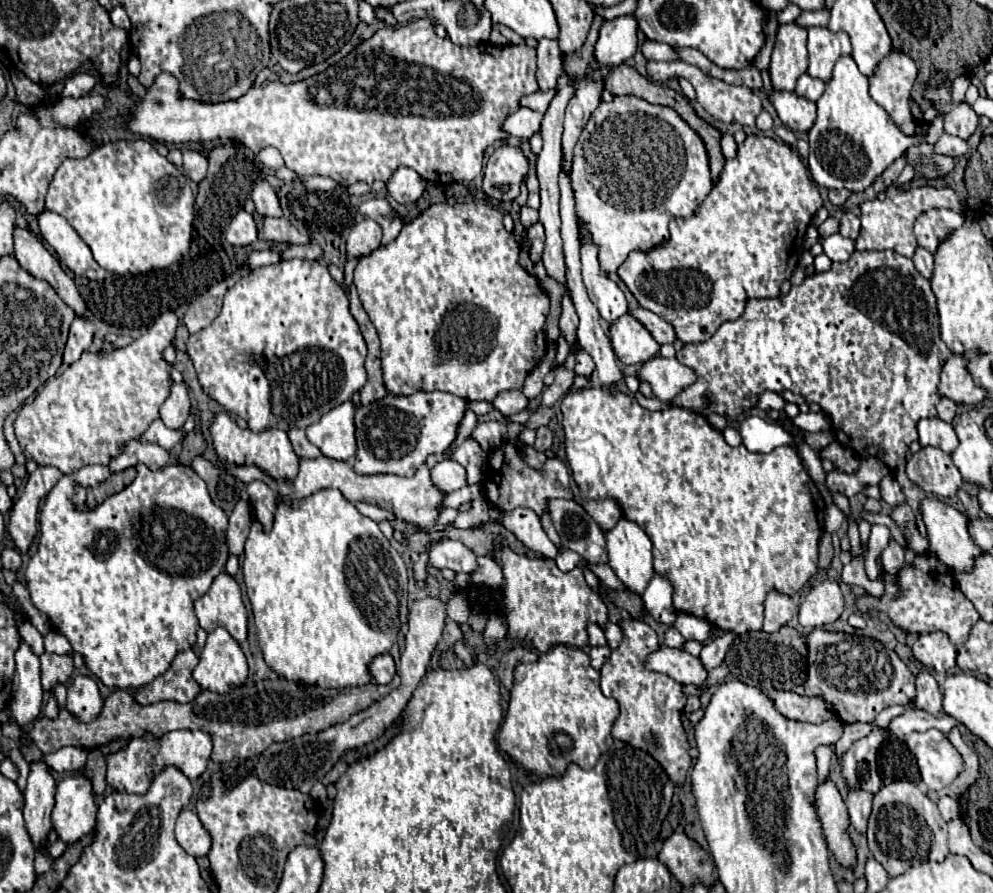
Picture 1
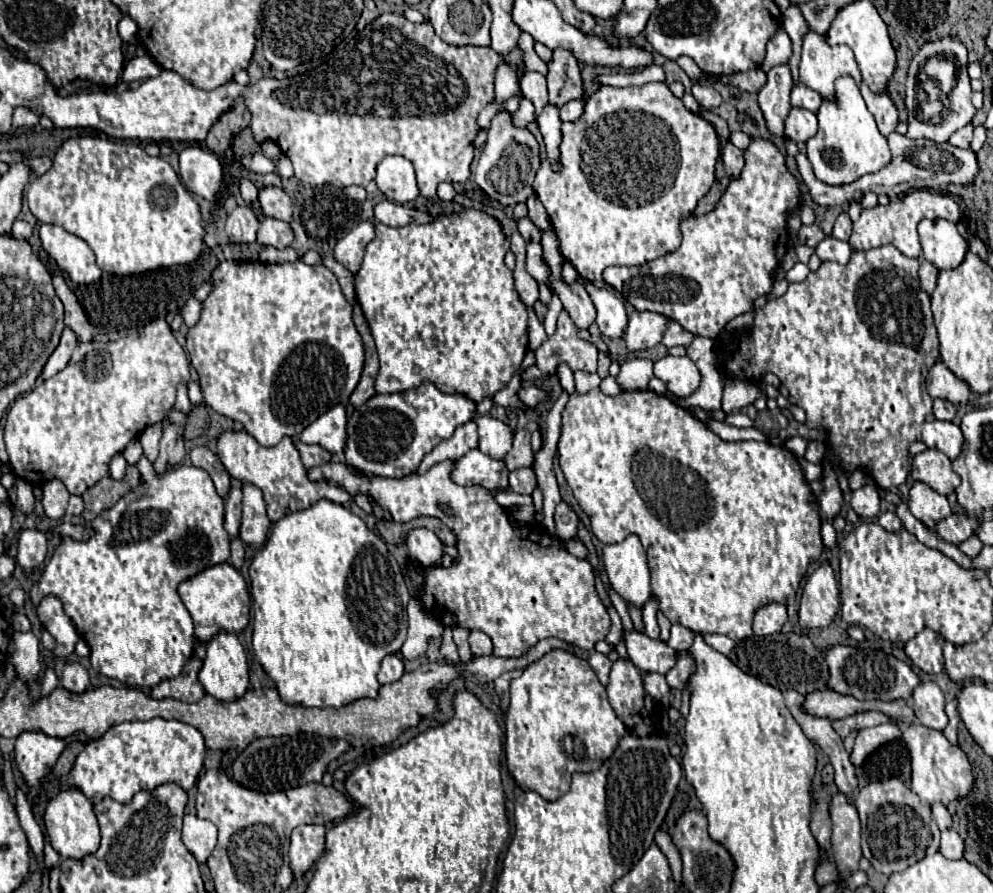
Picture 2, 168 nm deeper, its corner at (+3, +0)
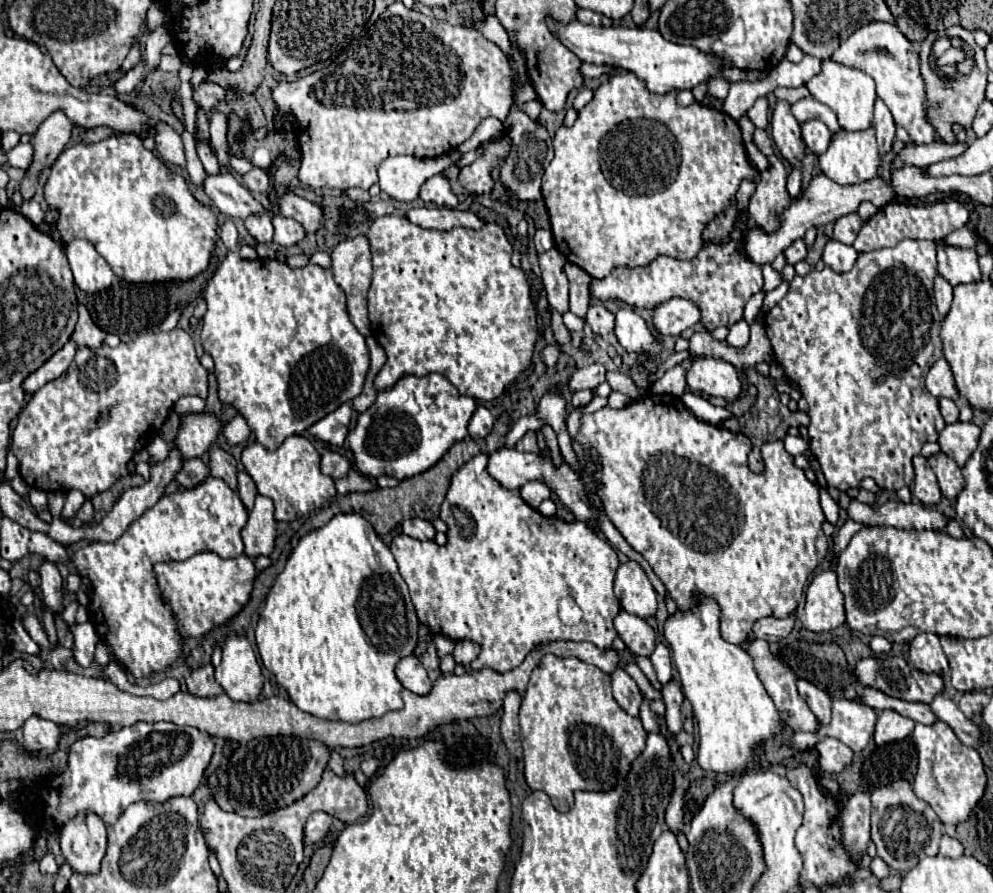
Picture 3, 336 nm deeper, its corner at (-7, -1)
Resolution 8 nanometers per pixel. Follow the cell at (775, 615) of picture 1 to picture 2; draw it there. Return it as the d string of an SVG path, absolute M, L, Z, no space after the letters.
M767 604L755 614L753 632L757 636L769 636L781 632L783 624L787 622L787 610L783 604Z

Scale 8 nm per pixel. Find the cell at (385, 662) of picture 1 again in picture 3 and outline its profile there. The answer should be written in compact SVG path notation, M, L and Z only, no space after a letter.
M415 655L403 657L395 667L395 675L405 689L409 689L417 695L425 695L431 689L431 681L427 677L427 671Z

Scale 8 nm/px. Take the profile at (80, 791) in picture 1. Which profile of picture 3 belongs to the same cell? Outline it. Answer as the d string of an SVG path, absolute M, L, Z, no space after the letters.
M79 813L61 831L61 851L73 871L97 873L107 849L105 823L95 813Z

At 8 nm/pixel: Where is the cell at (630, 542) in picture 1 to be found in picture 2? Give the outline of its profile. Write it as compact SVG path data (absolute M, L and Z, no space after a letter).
M627 536L621 544L607 544L603 548L603 564L611 586L625 604L643 608L651 598L651 586L645 550L639 538Z

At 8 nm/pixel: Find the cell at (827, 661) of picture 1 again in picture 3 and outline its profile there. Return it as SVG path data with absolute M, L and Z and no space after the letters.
M867 657L857 663L855 673L863 687L873 687L889 697L897 697L905 701L929 703L937 693L943 691L943 681L937 673L923 673L915 669L911 663L907 663L903 657Z

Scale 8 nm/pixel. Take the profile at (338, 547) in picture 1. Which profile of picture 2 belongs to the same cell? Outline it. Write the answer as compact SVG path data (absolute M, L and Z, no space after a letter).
M319 500L315 506L293 512L283 516L279 522L275 522L267 544L257 552L251 568L251 596L253 596L253 652L267 676L275 682L279 694L287 704L299 704L305 708L341 708L343 704L351 704L351 700L361 700L363 696L377 696L381 684L377 682L377 670L381 660L387 654L399 652L401 644L407 636L407 616L405 608L411 600L411 594L407 590L407 584L403 580L403 572L397 564L397 560L389 554L385 542L381 536L373 534L367 524L351 514L345 506L335 504L331 500Z

